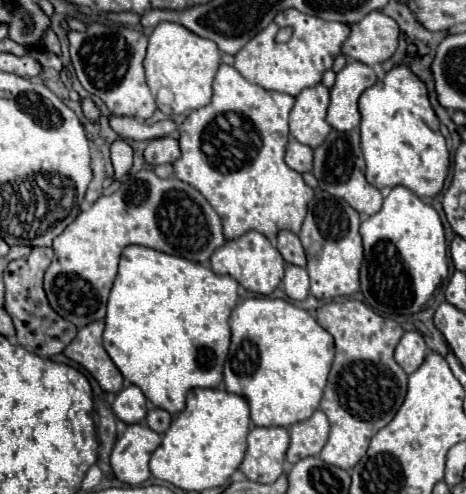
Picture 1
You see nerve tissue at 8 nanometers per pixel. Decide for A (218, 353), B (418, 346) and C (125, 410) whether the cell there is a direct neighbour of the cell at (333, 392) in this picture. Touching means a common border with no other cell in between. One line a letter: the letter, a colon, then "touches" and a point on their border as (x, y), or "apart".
A: apart
B: touches (395, 359)
C: apart

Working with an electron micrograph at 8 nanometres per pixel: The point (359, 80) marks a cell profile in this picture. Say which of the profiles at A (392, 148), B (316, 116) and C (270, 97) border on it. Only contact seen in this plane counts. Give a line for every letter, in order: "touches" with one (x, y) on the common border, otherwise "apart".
A: touches (357, 102)
B: touches (327, 110)
C: apart

